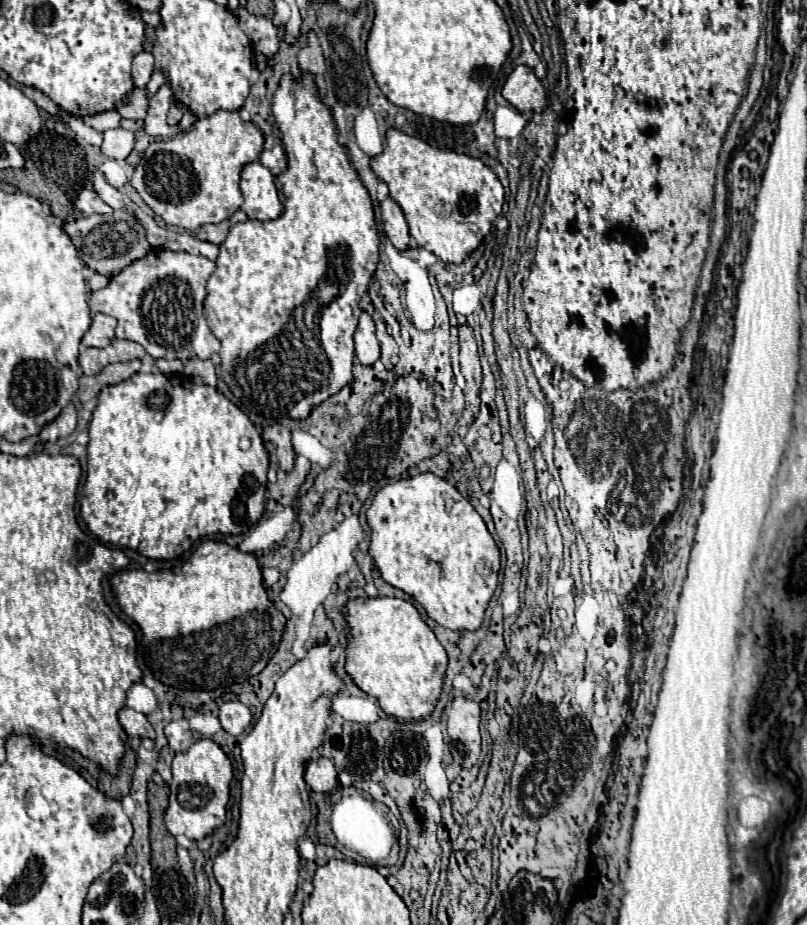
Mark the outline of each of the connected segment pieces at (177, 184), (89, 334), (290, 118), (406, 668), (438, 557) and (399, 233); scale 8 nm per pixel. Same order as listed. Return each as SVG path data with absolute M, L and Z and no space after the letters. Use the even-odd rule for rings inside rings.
M216 111L214 115L196 121L188 131L180 131L168 141L150 143L142 155L142 161L136 165L130 183L140 193L144 203L166 221L166 225L196 231L200 225L220 223L240 209L244 203L242 191L238 187L240 171L246 163L252 163L260 157L262 147L264 135L252 121L244 121L236 111Z
M96 313L92 317L92 325L82 337L82 343L86 347L108 347L114 339L114 329L116 329L116 319L108 317L104 313Z
M284 75L280 81L278 91L274 93L274 117L276 123L282 131L282 143L288 155L288 169L276 177L276 187L282 187L282 197L284 197L284 205L286 211L276 219L276 221L244 221L244 223L236 223L234 227L230 227L228 239L220 245L220 255L216 259L216 271L212 273L212 277L208 279L206 285L206 301L204 301L204 317L208 321L210 331L214 333L214 337L222 343L220 349L220 357L222 357L222 379L226 381L228 389L232 391L234 397L240 399L240 403L250 409L252 413L270 419L270 421L278 421L282 417L290 417L290 419L306 419L310 415L310 411L314 407L318 407L318 403L326 401L330 395L338 393L342 387L346 387L346 383L350 383L352 377L352 359L354 359L354 329L360 317L360 299L368 289L368 283L374 275L376 263L378 263L378 231L376 231L376 223L374 223L374 211L372 211L372 201L368 197L366 187L362 185L356 169L352 167L350 159L348 159L348 151L338 143L338 131L336 131L336 123L332 117L332 111L320 101L316 83L312 75L302 75L300 81L296 81L292 75Z
M358 597L350 599L342 613L350 625L346 671L354 683L370 697L376 697L386 715L406 721L430 715L442 691L448 657L418 609L404 599Z
M434 473L382 487L366 511L372 527L370 555L386 583L414 597L426 613L452 631L476 631L498 587L500 551L486 523L460 491Z
M386 197L380 203L380 211L382 211L382 225L384 225L386 237L392 241L392 245L398 251L408 249L410 233L408 233L408 223L404 219L402 207L398 207L398 203L394 203L394 199Z

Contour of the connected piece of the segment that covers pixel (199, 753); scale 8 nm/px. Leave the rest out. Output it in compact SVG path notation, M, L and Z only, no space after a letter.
M212 739L196 741L186 753L176 753L172 761L172 783L170 783L170 805L166 811L166 827L176 835L200 841L212 835L226 821L226 803L230 799L232 761Z

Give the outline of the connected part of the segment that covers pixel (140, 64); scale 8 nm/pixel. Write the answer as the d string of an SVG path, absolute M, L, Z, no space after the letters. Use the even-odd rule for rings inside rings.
M142 51L140 55L134 57L132 63L132 75L134 75L134 83L136 87L144 87L150 81L150 75L154 71L154 57L146 51Z

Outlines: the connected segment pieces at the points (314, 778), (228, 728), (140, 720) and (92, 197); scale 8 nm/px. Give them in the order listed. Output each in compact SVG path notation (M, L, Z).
M326 757L312 759L306 765L306 783L312 791L330 793L338 787L338 773L334 769L334 763Z
M226 701L220 707L222 729L230 735L240 735L250 725L250 721L252 721L250 709L240 701Z
M124 707L120 713L120 723L124 727L124 731L130 735L130 737L150 737L150 739L156 739L156 733L154 733L154 727L150 725L148 717L144 713L138 713L130 707Z
M82 189L78 193L78 201L76 201L76 209L82 211L84 215L94 215L94 213L106 213L112 215L114 209L110 205L106 205L102 199L98 199L98 195L92 189Z

